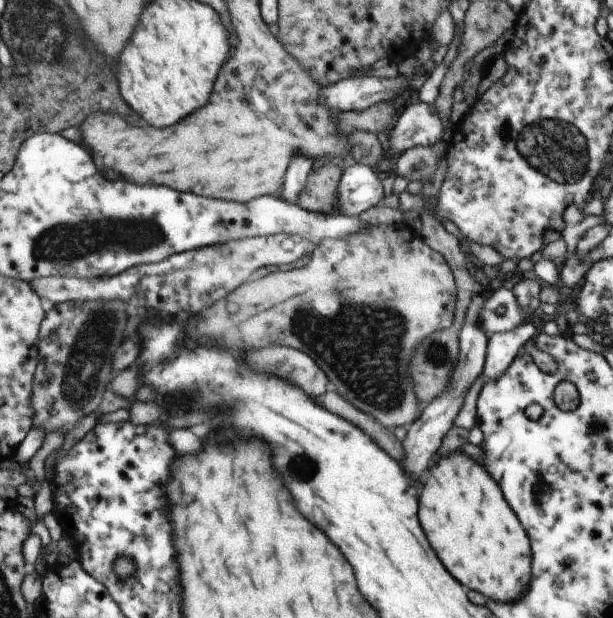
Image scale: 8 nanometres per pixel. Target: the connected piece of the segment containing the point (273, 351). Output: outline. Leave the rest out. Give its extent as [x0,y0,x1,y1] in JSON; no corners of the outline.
[248,345,326,396]

